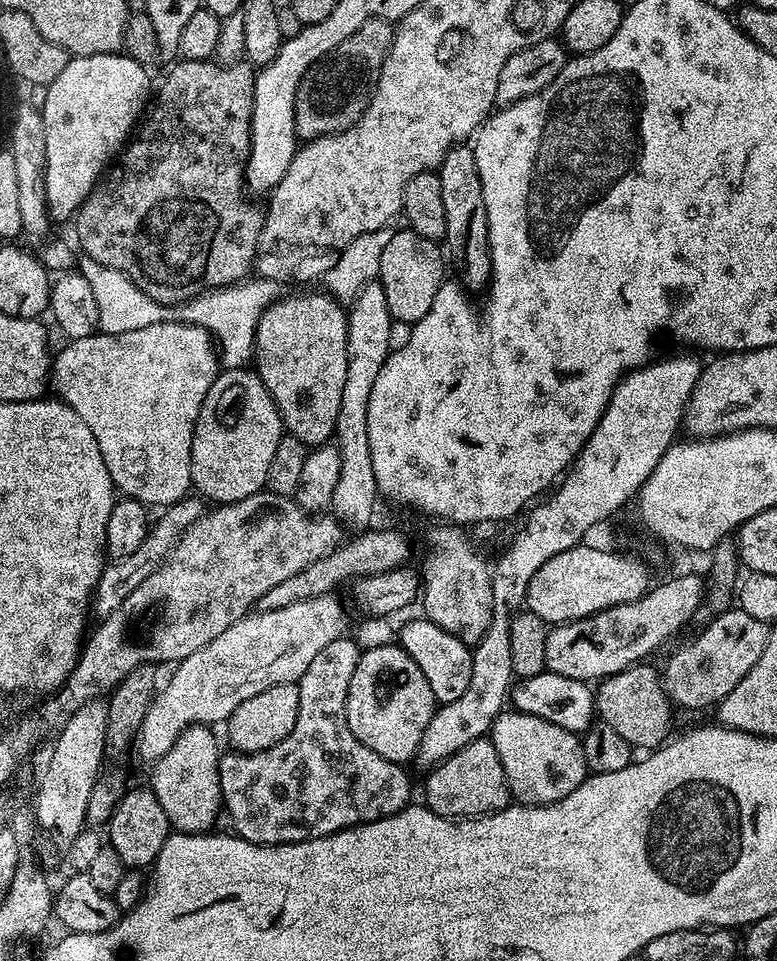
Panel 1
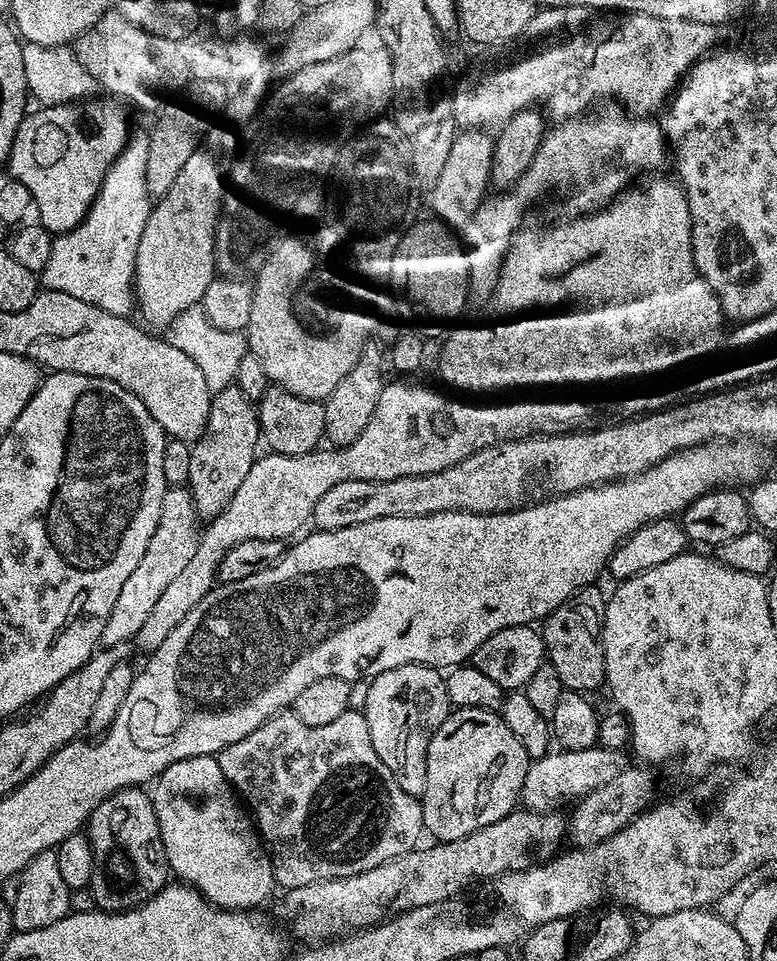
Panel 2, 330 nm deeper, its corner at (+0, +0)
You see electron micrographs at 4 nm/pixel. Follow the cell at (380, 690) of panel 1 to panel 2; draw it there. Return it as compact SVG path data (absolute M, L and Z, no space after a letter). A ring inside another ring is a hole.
M407 664L371 677L367 684L368 693L364 696L362 711L374 751L406 794L423 797L430 738L434 738L438 726L446 722L448 713L454 708L446 694L446 679L441 669L431 668L429 664Z

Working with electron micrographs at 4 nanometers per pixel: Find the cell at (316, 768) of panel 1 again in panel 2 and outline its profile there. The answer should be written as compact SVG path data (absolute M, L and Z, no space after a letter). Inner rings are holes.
M363 711L343 712L334 722L304 728L302 734L264 736L263 731L251 732L218 753L222 774L246 805L272 857L272 873L281 889L362 874L413 851L421 843L420 835L426 832L424 805L394 782L394 774L378 758Z

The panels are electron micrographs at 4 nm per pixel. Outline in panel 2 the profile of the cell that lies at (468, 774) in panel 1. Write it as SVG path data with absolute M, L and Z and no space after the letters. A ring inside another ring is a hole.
M456 708L438 726L426 754L424 827L437 841L457 840L506 818L521 803L530 758L510 734L503 715L486 708Z

